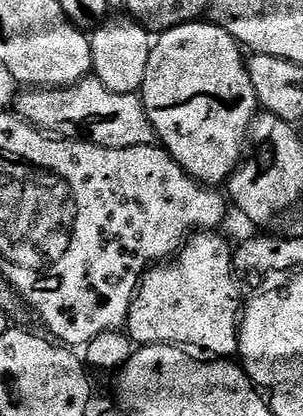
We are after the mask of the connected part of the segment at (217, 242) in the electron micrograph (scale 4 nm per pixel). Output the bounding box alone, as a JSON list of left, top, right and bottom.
[125,232,241,360]

